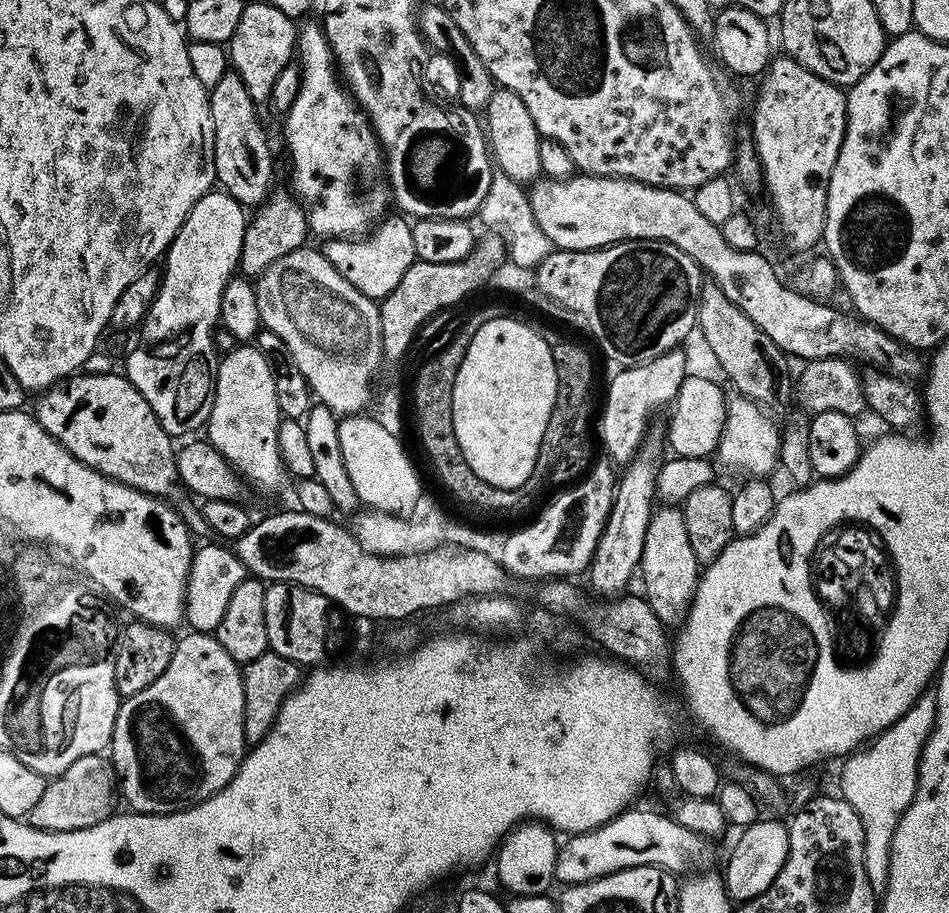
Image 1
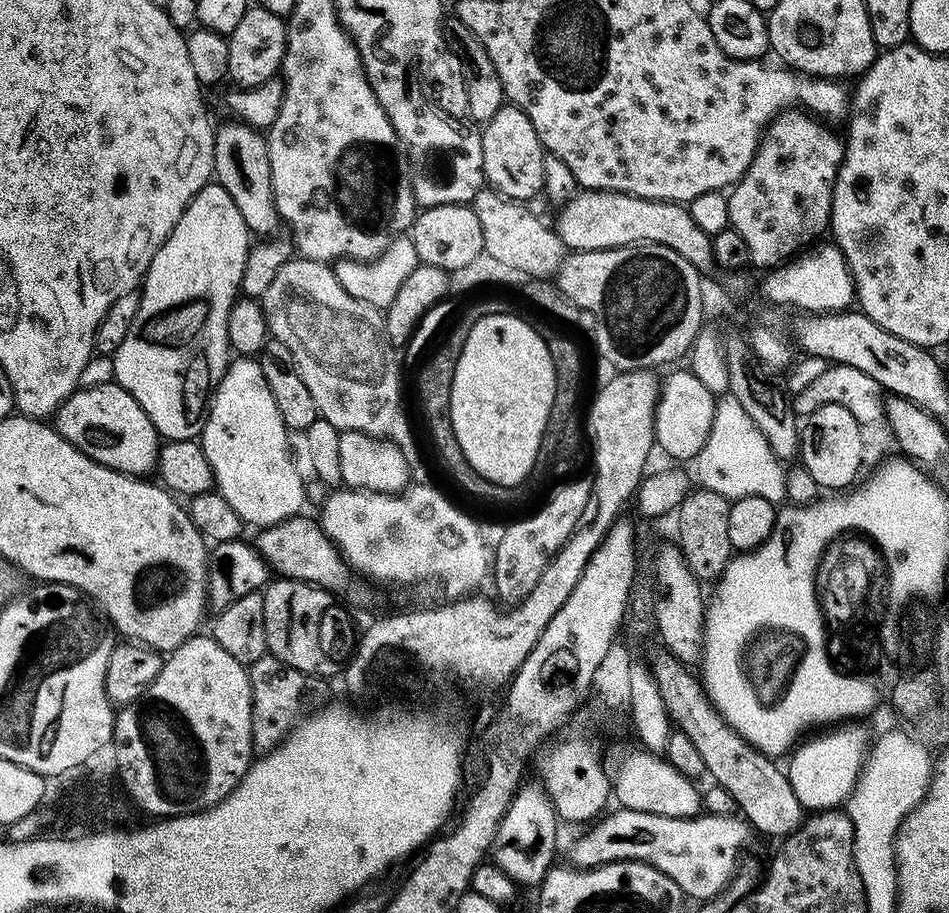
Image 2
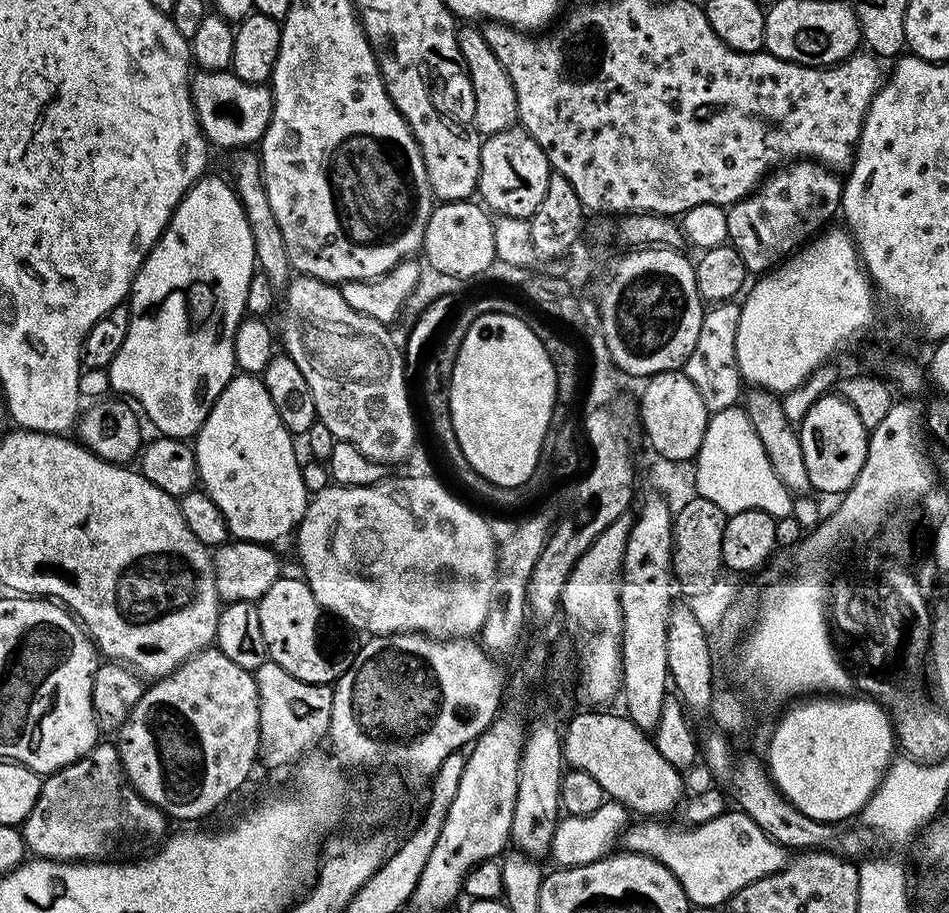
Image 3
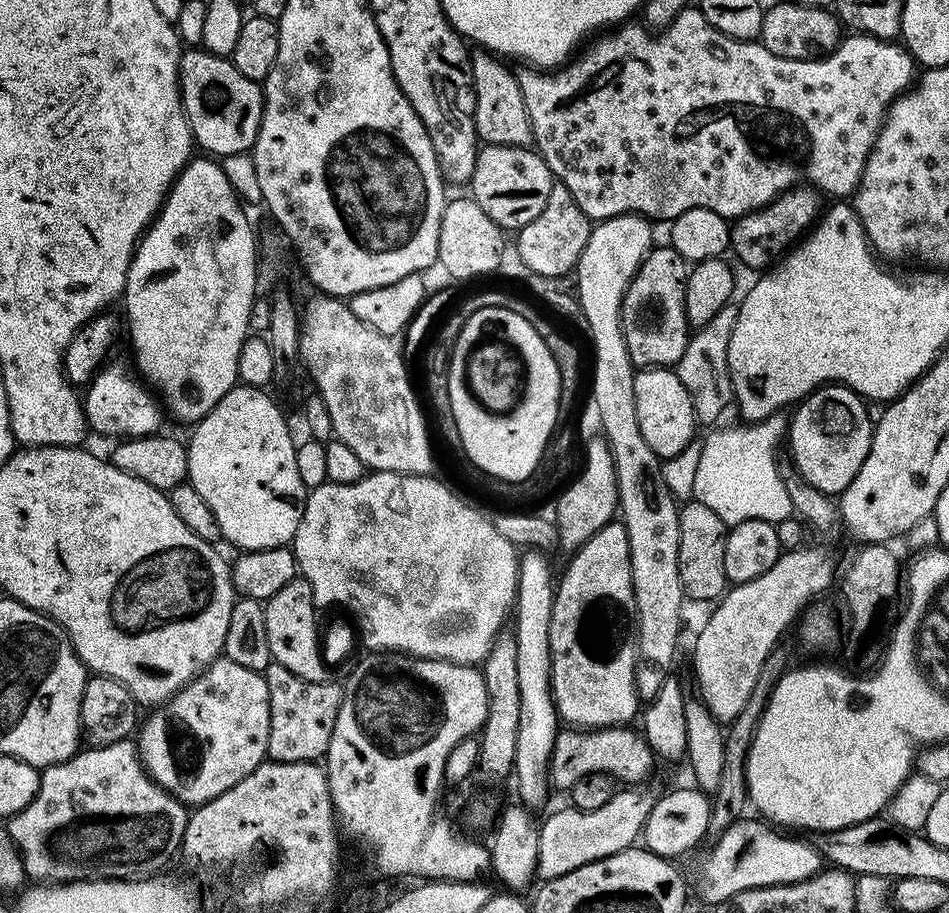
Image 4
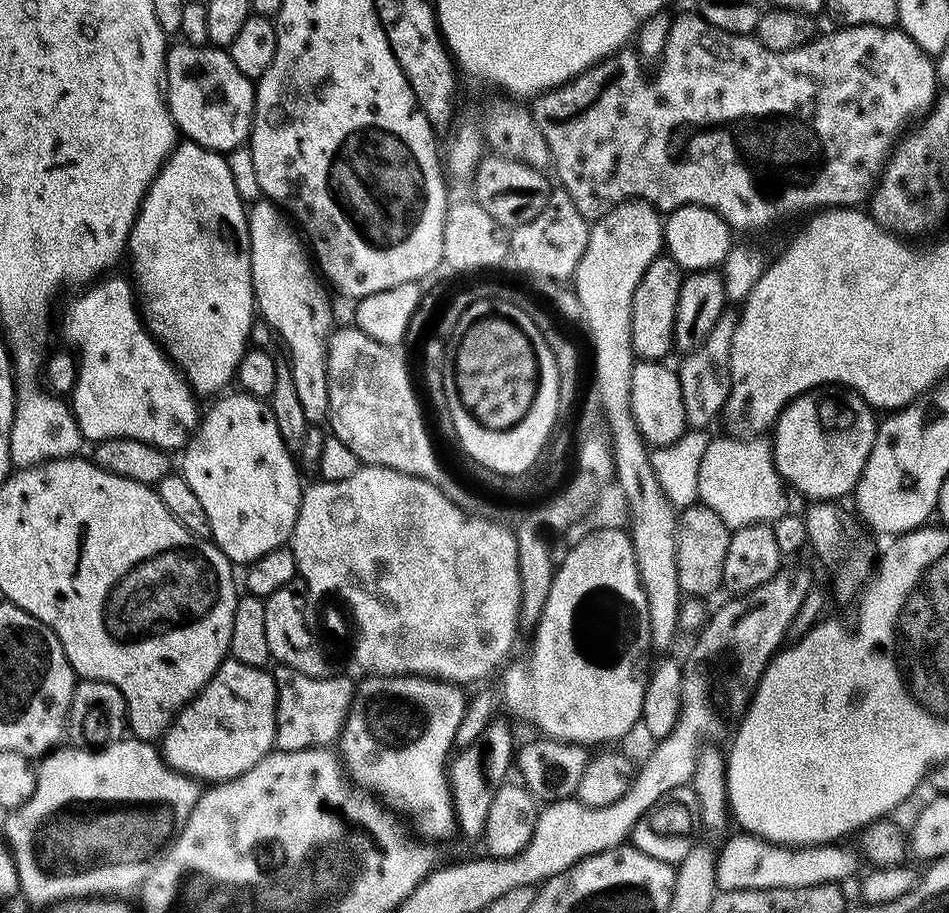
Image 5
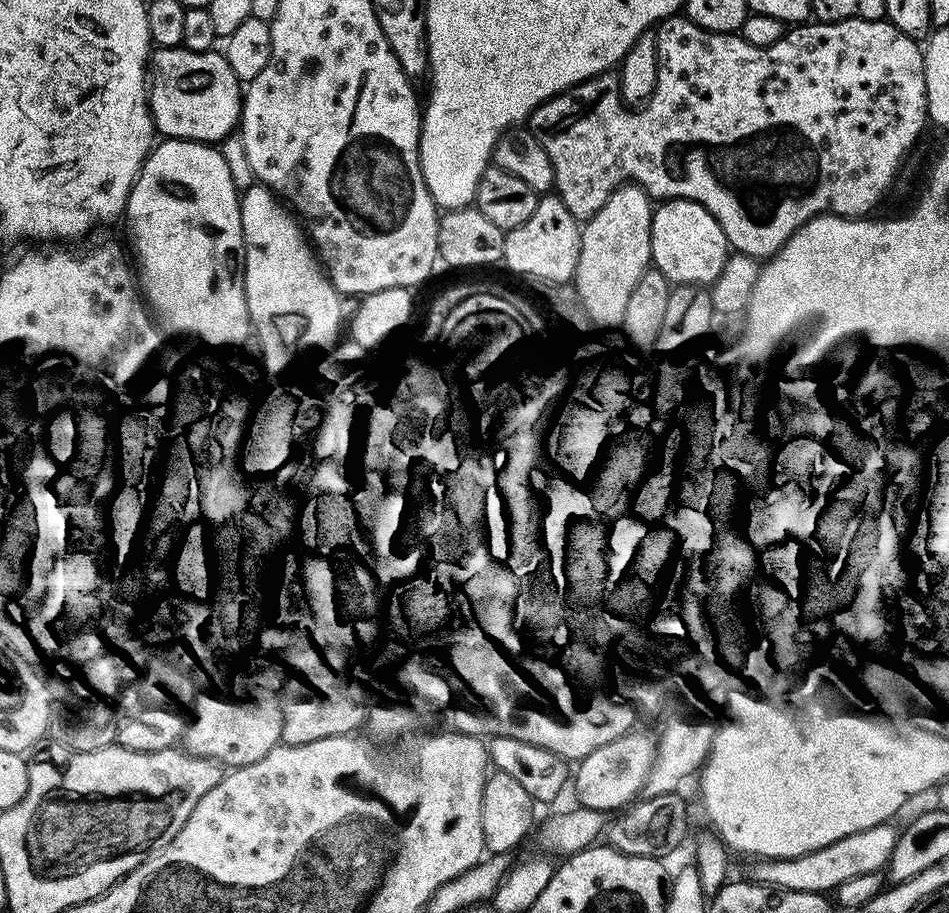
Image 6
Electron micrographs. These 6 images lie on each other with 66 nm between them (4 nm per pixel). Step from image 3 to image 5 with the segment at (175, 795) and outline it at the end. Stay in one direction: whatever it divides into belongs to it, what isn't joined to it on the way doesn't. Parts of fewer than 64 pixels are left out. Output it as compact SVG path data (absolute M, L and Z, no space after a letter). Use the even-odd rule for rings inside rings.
M226 658L208 679L206 687L176 713L163 733L163 740L164 763L197 782L233 780L250 770L250 766L258 766L258 762L276 748L276 683L271 671L267 667L255 668Z

